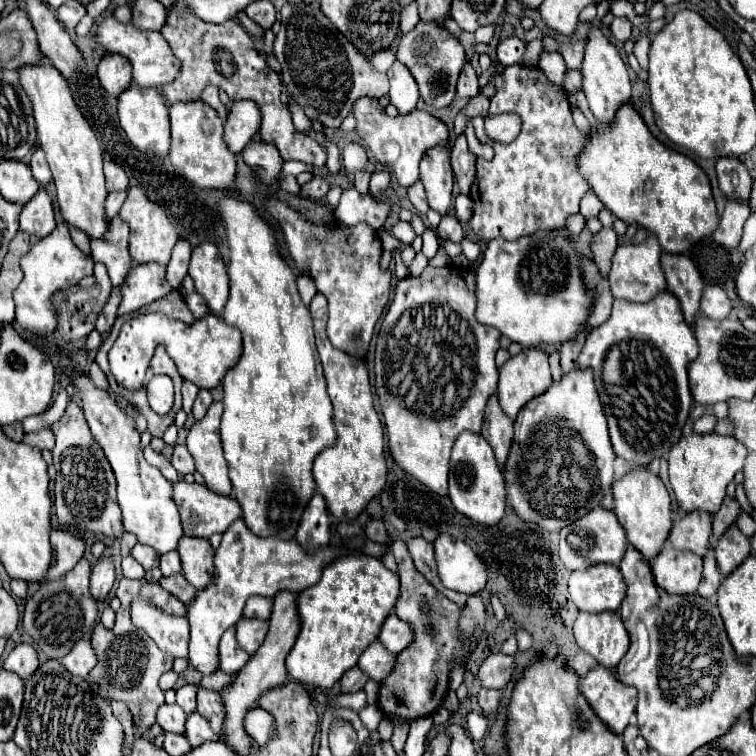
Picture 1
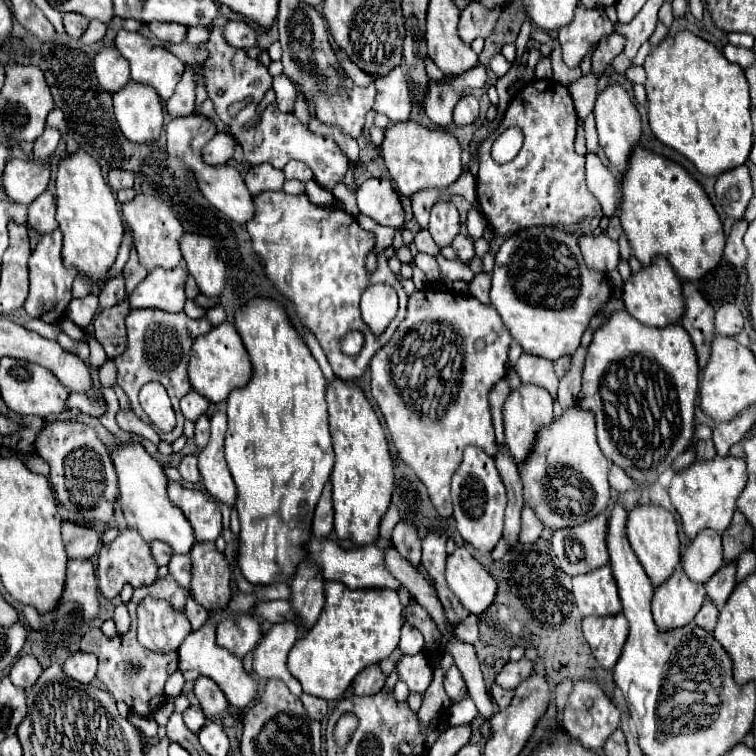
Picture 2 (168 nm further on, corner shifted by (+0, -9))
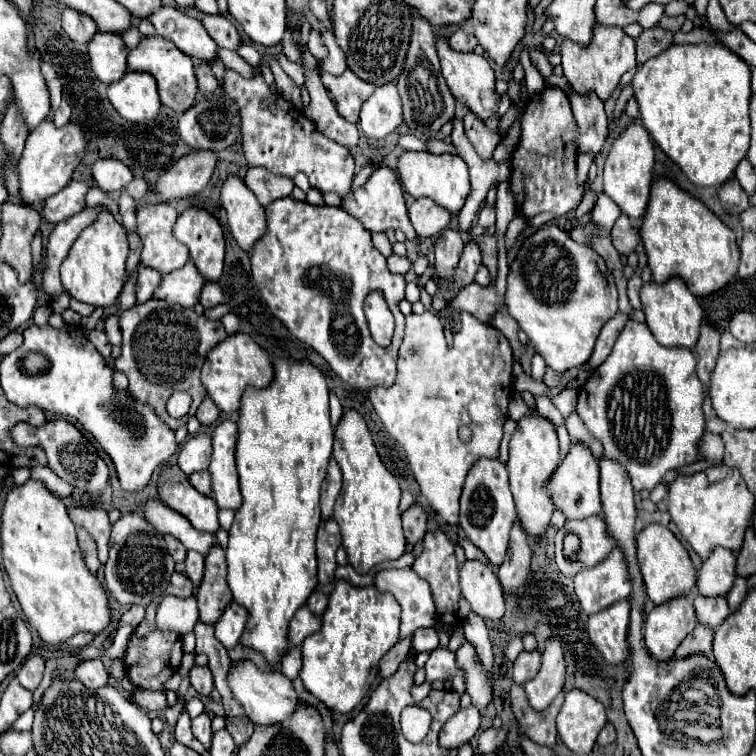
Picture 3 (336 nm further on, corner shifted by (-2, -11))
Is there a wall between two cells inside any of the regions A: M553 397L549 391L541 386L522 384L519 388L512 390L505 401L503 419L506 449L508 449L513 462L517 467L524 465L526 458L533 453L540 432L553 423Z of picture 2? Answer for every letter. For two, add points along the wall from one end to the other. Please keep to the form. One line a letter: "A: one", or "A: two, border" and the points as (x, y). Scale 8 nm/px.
A: one

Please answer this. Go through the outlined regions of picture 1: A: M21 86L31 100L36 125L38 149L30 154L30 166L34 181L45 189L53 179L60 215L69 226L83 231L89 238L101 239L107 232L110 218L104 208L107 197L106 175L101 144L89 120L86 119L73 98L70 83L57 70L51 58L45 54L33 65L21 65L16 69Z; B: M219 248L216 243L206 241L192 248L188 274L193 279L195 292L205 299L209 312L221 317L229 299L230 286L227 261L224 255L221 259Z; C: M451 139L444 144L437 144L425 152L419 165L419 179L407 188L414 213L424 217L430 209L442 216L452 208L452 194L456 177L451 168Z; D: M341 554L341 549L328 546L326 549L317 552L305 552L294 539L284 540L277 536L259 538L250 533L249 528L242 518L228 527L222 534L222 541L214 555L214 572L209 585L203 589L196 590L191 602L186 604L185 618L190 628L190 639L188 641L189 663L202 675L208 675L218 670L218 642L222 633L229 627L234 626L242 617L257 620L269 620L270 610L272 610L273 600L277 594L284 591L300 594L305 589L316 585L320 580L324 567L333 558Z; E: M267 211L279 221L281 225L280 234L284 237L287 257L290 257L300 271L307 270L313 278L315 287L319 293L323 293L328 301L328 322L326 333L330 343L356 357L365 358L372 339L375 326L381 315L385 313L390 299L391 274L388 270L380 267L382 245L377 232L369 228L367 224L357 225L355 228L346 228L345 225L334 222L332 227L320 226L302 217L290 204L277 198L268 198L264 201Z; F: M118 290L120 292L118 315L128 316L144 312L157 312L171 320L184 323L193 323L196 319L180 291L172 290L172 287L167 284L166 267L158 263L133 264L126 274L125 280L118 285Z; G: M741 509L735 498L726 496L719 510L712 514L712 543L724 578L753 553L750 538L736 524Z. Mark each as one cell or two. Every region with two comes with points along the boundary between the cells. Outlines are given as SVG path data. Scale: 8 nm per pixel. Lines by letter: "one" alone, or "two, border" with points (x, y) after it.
A: two, border (38, 148), (43, 151), (52, 178)
B: one
C: two, border (418, 179), (425, 194), (430, 208)
D: two, border (273, 598), (251, 595), (244, 603), (242, 615)
E: one
F: two, border (171, 289), (168, 293), (156, 298), (144, 307), (141, 312)
G: two, border (735, 524), (731, 524), (714, 543)

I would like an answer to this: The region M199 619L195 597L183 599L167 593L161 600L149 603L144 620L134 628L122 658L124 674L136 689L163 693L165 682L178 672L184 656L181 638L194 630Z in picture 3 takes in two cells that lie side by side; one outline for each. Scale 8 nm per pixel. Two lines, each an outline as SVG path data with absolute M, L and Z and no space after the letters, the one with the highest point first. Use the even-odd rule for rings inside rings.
M165 594L156 610L156 627L160 632L176 632L181 636L194 630L200 615L195 597L179 598Z
M153 601L146 607L144 620L135 627L127 642L127 648L122 658L125 665L125 675L139 690L162 692L165 682L178 672L184 656L182 636L176 632L160 632L156 627L155 615L159 601Z

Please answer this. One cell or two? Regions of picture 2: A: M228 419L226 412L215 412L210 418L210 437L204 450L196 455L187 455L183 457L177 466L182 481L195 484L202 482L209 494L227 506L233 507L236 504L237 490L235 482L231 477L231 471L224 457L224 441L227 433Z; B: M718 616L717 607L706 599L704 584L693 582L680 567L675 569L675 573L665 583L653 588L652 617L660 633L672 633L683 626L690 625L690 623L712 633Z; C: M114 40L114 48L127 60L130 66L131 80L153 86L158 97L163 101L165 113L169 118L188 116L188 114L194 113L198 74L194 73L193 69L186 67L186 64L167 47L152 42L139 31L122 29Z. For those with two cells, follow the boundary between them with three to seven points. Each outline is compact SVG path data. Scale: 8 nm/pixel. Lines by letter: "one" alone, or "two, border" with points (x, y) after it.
A: two, border (196, 454), (198, 468), (201, 481)
B: two, border (706, 599), (692, 619), (693, 622)
C: two, border (186, 67), (172, 95), (163, 102)

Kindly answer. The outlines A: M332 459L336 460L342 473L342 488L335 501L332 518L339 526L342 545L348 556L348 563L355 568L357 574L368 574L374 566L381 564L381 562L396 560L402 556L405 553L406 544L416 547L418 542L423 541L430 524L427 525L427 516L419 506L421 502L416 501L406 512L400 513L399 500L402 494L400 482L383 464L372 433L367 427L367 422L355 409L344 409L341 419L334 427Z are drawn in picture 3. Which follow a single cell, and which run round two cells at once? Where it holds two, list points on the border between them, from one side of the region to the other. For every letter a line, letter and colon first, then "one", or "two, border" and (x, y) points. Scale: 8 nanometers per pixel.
A: two, border (402, 513), (401, 528), (406, 543)

